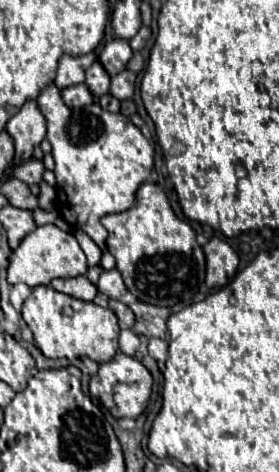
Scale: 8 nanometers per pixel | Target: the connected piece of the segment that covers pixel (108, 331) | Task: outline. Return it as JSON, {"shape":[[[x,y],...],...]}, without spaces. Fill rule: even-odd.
{"shape":[[[36,286],[22,306],[22,318],[34,334],[36,348],[40,348],[46,358],[67,358],[70,365],[81,371],[82,390],[89,395],[88,385],[92,376],[88,373],[83,357],[94,362],[108,362],[116,354],[120,332],[116,314],[110,308],[102,308],[94,302],[70,298],[68,294],[62,294],[52,286]]]}

